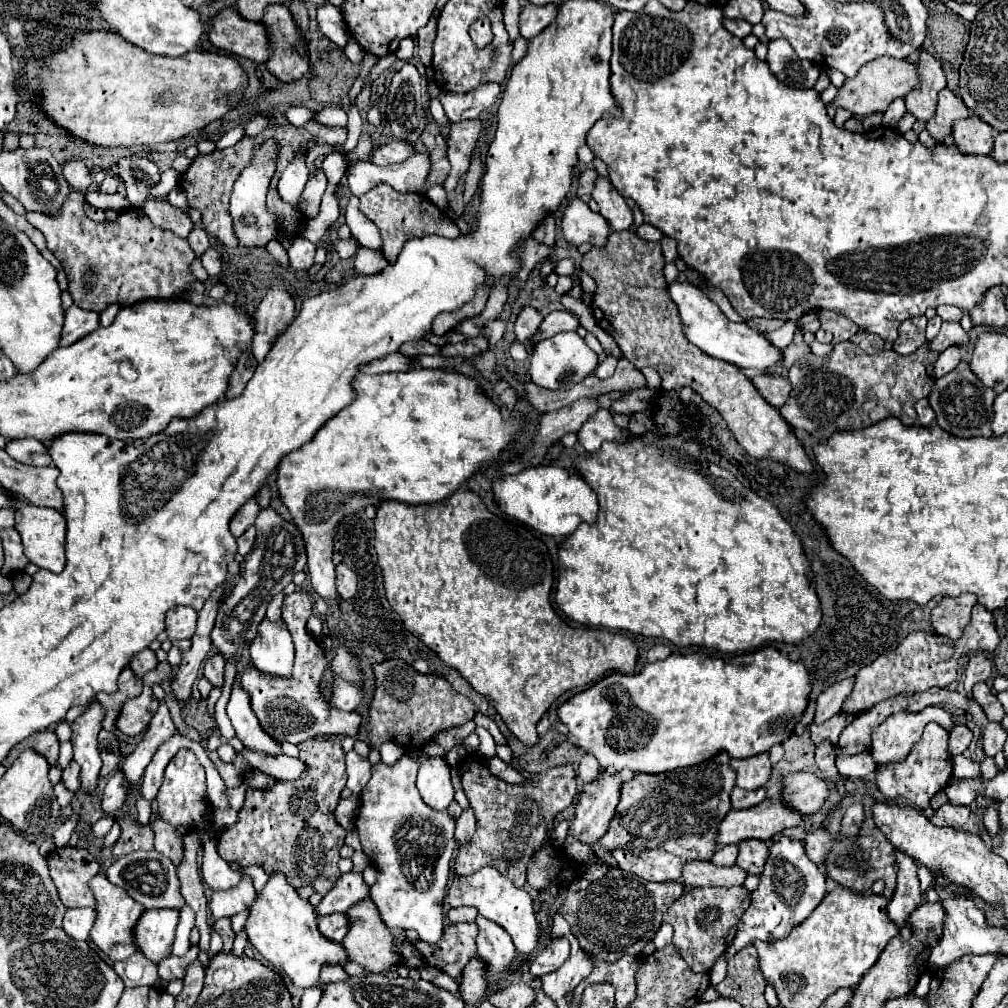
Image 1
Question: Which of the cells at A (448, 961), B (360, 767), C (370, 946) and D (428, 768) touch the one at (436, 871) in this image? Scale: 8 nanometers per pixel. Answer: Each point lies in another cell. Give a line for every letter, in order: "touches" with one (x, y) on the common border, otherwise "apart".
A: touches (439, 939)
B: touches (367, 781)
C: touches (379, 914)
D: touches (420, 794)

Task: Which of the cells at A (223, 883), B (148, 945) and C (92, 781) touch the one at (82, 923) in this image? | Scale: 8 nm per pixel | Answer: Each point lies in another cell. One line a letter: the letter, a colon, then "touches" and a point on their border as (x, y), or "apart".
A: apart
B: apart
C: apart

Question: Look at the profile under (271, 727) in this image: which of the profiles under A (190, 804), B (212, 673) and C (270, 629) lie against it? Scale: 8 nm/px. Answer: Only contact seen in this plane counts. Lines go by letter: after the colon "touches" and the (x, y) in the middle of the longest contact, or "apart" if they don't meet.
A: apart
B: apart
C: touches (294, 658)

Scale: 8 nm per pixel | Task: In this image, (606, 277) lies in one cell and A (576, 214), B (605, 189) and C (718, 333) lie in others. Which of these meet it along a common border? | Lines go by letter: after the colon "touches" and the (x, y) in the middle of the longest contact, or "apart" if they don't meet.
A: touches (606, 244)
B: touches (620, 231)
C: touches (686, 335)

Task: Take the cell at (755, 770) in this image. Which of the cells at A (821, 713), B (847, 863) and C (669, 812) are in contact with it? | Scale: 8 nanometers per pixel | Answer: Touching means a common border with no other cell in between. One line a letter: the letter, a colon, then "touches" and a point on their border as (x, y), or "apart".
A: apart
B: apart
C: touches (734, 771)

